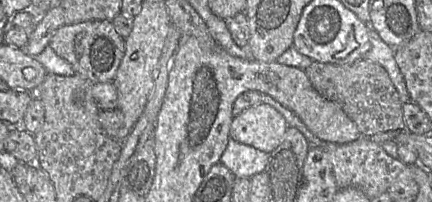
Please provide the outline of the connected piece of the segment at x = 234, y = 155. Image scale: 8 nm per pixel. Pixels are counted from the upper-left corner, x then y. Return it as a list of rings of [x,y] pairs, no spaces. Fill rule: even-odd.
[[[229,138],[220,163],[226,166],[236,178],[251,178],[263,173],[269,161],[269,153]]]

